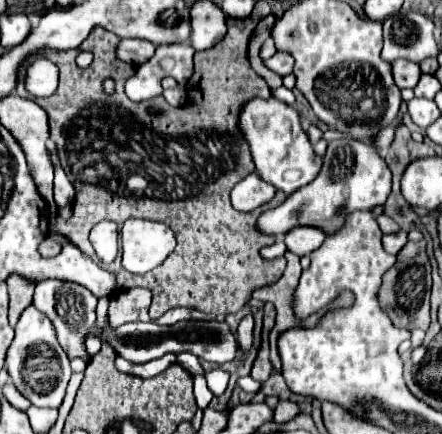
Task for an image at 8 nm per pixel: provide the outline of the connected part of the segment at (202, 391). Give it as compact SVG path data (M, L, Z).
M194 375L194 395L196 395L196 403L200 409L208 407L210 399L212 399L212 393L206 385L206 377L204 375Z

